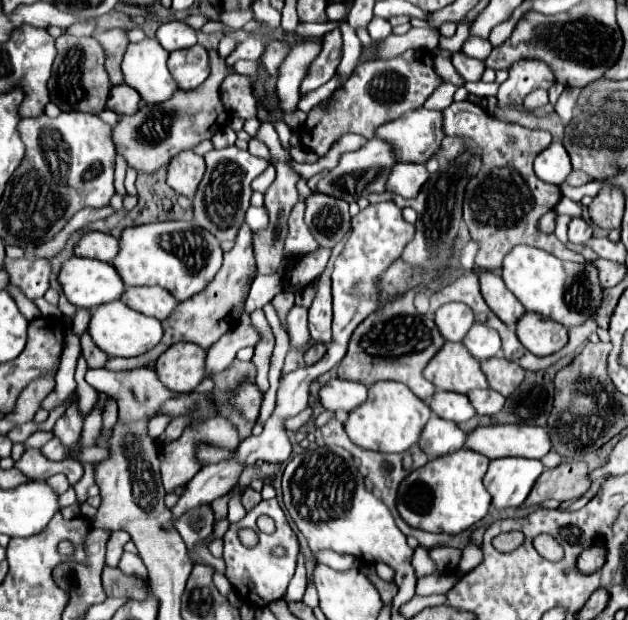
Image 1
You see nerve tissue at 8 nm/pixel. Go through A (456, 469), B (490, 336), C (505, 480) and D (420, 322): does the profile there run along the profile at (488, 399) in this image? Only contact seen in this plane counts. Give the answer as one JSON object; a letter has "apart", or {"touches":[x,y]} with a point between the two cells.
{"A":"apart","B":"apart","C":"apart","D":"apart"}

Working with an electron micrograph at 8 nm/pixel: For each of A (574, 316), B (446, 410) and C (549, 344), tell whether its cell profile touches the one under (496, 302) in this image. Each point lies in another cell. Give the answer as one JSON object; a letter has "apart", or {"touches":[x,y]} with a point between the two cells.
{"A":{"touches":[512,292]},"B":"apart","C":{"touches":[519,318]}}

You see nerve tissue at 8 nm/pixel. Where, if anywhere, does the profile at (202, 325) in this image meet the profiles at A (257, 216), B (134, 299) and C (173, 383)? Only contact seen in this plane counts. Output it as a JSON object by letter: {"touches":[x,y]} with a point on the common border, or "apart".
{"A":{"touches":[248,226]},"B":{"touches":[170,313]},"C":{"touches":[179,342]}}

